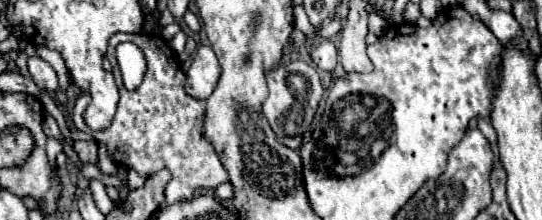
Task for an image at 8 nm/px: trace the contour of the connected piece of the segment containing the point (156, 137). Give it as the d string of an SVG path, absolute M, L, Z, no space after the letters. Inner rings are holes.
M115 33L109 39L109 49L107 57L113 63L113 75L115 83L119 87L119 102L113 121L107 129L103 131L93 131L85 119L83 111L89 105L89 95L81 93L77 97L75 109L73 109L73 123L79 131L89 133L95 141L105 143L109 147L109 153L115 163L125 165L129 169L139 171L139 175L153 175L155 171L169 169L173 179L165 189L167 203L175 203L179 199L189 199L197 193L197 189L213 189L223 183L229 183L227 169L221 163L221 155L215 153L211 143L205 137L203 131L203 121L205 121L205 107L207 103L203 99L193 99L185 93L185 73L179 65L175 51L163 41L159 35L127 35L127 33ZM121 41L131 41L135 43L145 59L147 59L147 73L139 89L127 91L125 85L121 85L121 73L117 69L117 59L115 59L115 47ZM173 113L177 113L173 117ZM183 113L183 117L179 117ZM181 119L181 125L179 125Z

